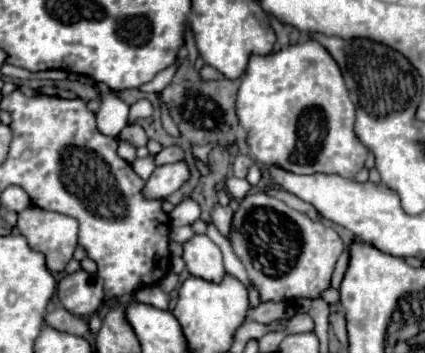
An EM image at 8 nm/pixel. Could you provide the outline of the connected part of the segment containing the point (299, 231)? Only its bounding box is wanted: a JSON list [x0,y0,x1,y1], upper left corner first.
[228,192,346,304]

